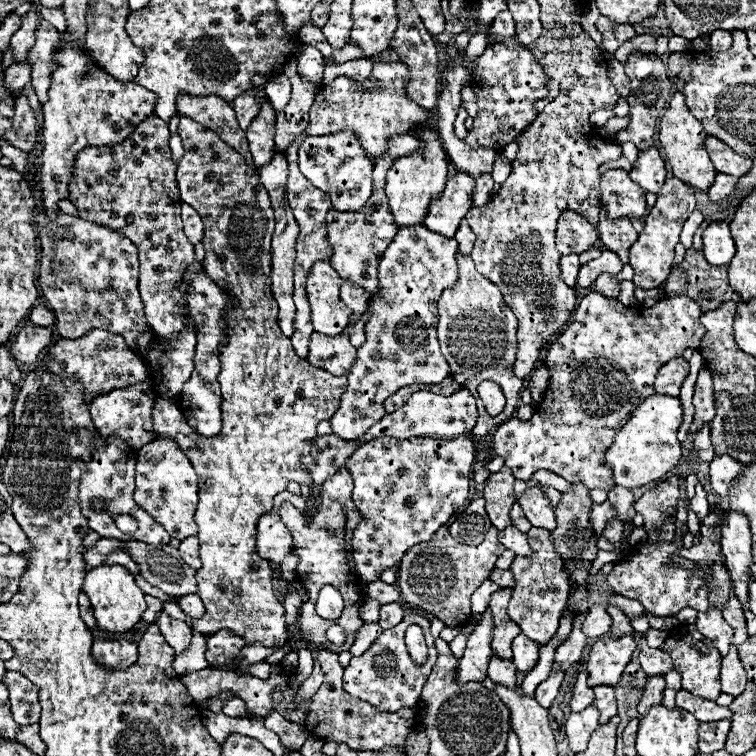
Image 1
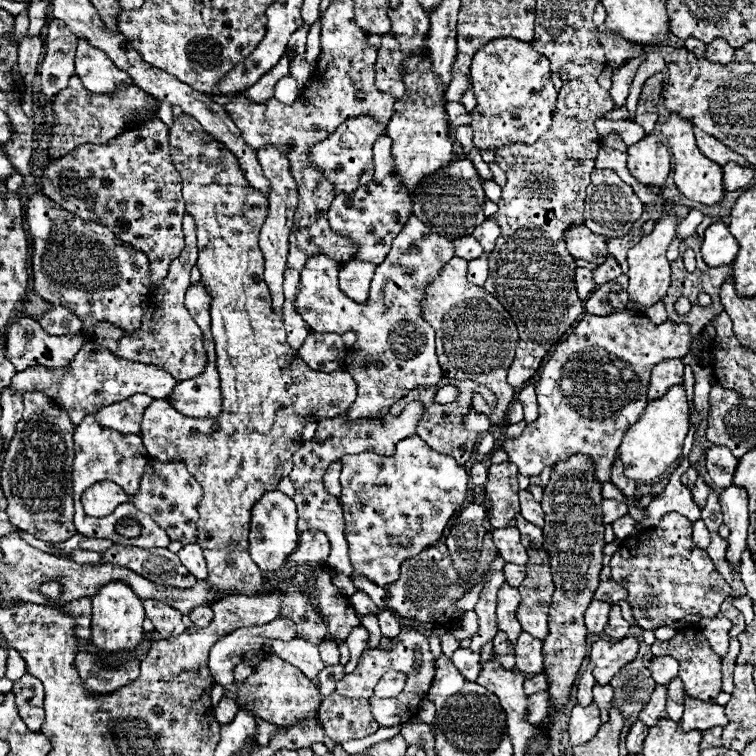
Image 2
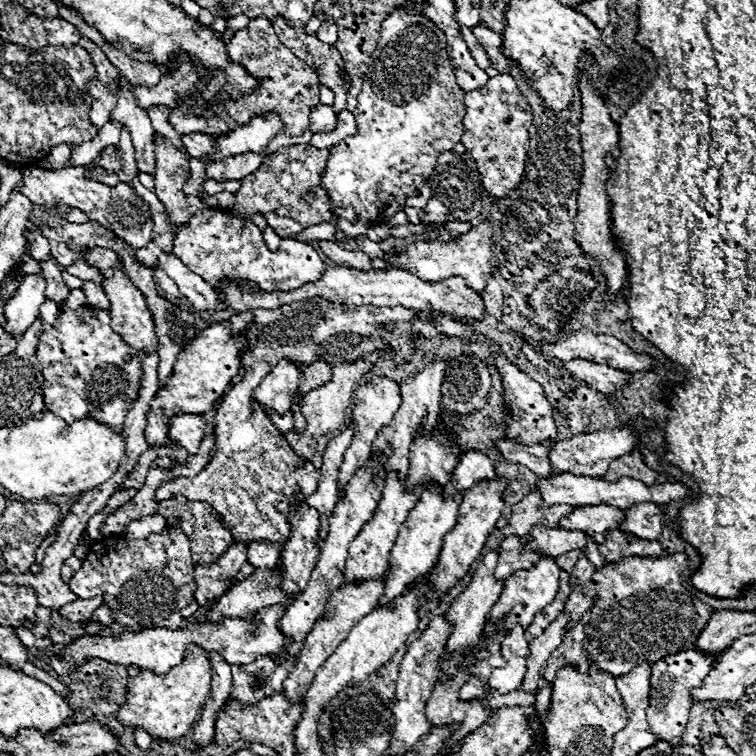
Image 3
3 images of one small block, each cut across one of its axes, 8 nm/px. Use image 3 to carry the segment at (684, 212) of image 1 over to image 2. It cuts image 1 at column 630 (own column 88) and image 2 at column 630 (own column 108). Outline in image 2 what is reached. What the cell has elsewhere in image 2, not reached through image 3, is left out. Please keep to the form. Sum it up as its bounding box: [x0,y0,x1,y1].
[628,216,680,316]

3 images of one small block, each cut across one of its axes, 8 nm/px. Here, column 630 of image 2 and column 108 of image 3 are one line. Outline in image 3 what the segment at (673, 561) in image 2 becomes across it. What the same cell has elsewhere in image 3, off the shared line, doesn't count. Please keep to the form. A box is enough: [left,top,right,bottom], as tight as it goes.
[70,528,194,632]

